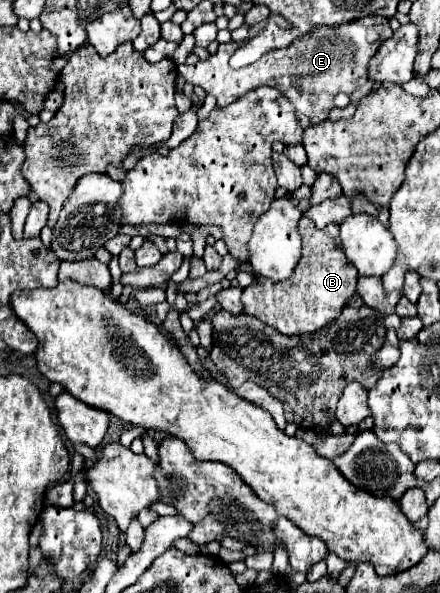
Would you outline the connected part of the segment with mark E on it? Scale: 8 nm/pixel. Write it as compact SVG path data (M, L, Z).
M365 16L357 22L347 22L337 28L317 26L305 38L293 42L289 48L271 50L263 54L255 64L241 70L233 70L229 66L229 58L237 48L235 42L221 44L217 54L205 62L197 62L193 66L182 64L177 69L187 82L191 82L193 86L201 86L203 90L207 90L207 94L213 94L217 98L217 108L229 106L231 102L259 86L277 86L281 94L285 94L295 106L299 124L307 128L327 120L327 114L333 108L333 96L337 92L353 92L363 86L363 80L367 80L369 60L391 34L393 30L387 18Z

